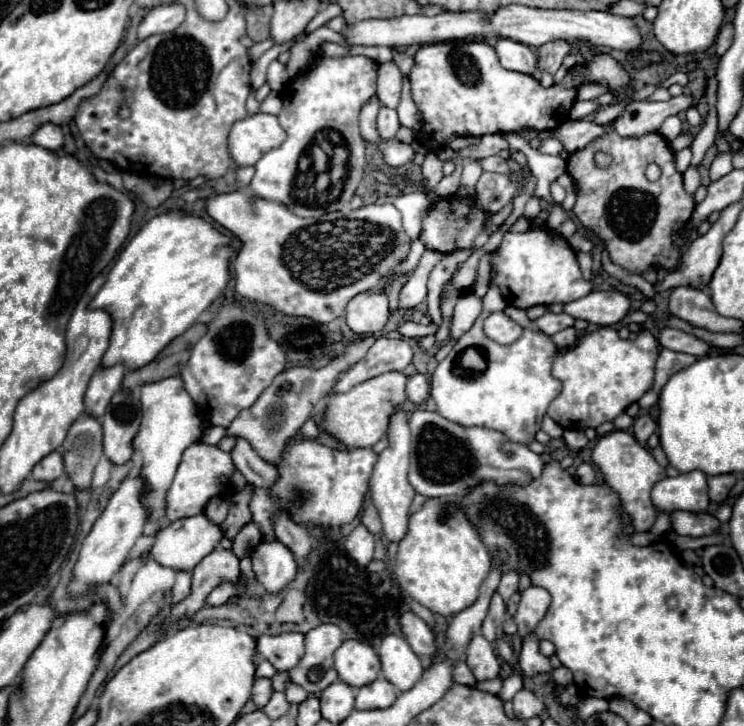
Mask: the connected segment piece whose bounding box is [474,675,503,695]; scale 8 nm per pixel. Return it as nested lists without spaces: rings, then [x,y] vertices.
[[[499,675],[499,677],[494,680],[476,682],[474,688],[498,695],[502,687],[502,680],[502,677]]]

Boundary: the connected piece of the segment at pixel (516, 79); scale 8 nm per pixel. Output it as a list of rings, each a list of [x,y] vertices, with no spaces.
[[[459,41],[423,45],[415,53],[409,81],[423,121],[421,133],[415,139],[437,153],[457,137],[483,137],[487,133],[511,133],[517,129],[555,129],[561,121],[569,119],[581,83],[609,83],[613,91],[619,91],[627,85],[629,75],[611,55],[597,55],[591,63],[571,69],[565,85],[543,89],[533,77],[503,69],[495,49],[485,41]]]

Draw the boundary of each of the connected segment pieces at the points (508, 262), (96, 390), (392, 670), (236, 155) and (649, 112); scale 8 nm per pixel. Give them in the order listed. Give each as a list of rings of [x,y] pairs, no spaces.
[[[535,227],[535,229],[529,229],[527,233],[505,233],[499,251],[491,255],[491,265],[497,269],[495,285],[501,289],[505,303],[519,309],[529,309],[535,305],[551,305],[551,303],[571,303],[575,299],[585,297],[593,287],[593,283],[583,279],[571,245],[555,231],[545,233],[545,227]]]
[[[113,365],[113,367],[99,367],[95,375],[89,381],[87,393],[85,393],[85,407],[87,413],[93,417],[101,417],[111,401],[111,397],[121,389],[125,367]]]
[[[387,635],[381,643],[383,675],[399,691],[409,691],[423,673],[423,661],[409,649],[401,635]]]
[[[255,113],[231,127],[229,153],[237,167],[255,165],[267,151],[281,147],[285,131],[275,115]]]
[[[693,95],[671,97],[665,103],[633,101],[615,119],[615,129],[617,129],[617,133],[621,137],[641,137],[645,133],[659,131],[661,123],[669,115],[679,115],[681,111],[689,109],[691,105],[695,105],[695,97]]]

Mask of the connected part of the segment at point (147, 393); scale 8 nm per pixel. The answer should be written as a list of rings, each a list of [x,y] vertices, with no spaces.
[[[179,375],[167,377],[155,383],[145,383],[141,387],[141,403],[143,403],[143,421],[141,429],[133,441],[133,447],[143,455],[141,475],[147,483],[145,505],[149,505],[149,519],[161,519],[165,515],[165,489],[171,485],[177,465],[181,461],[183,451],[201,439],[201,415],[197,413],[197,405],[183,387]]]

